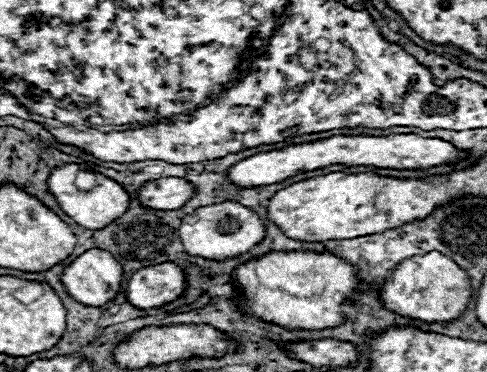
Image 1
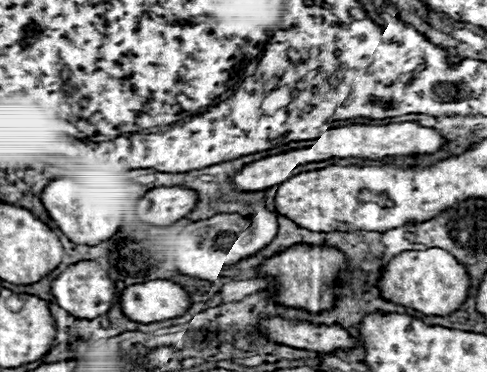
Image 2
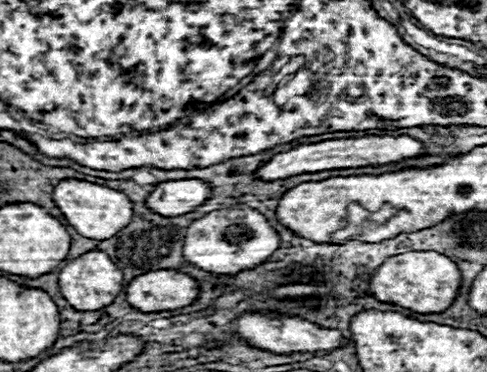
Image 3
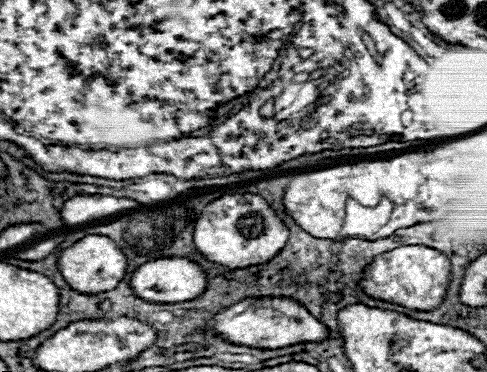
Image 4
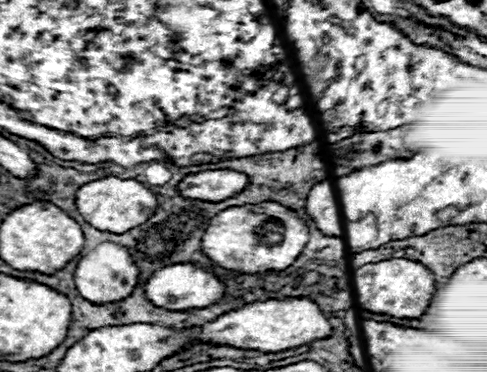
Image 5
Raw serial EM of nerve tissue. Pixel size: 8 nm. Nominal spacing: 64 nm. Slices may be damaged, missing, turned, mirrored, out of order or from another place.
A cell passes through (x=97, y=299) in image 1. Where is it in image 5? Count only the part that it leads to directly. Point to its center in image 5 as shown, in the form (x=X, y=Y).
(x=107, y=273)

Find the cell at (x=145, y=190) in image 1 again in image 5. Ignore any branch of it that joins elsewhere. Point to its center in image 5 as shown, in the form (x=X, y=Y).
(x=213, y=184)

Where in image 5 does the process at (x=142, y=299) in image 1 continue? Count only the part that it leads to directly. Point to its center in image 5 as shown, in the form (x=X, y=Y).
(x=178, y=287)

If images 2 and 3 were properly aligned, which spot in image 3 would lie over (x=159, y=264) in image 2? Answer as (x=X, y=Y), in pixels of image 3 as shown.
(x=164, y=254)

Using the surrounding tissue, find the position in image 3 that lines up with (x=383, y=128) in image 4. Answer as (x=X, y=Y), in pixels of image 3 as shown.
(x=378, y=115)

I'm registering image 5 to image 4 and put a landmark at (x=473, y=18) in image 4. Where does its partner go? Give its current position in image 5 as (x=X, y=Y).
(x=458, y=0)

